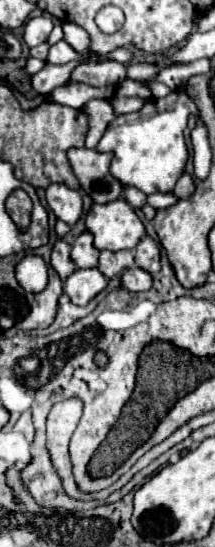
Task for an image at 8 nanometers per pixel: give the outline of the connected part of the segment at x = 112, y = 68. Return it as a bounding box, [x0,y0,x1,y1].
[71,60,125,86]

